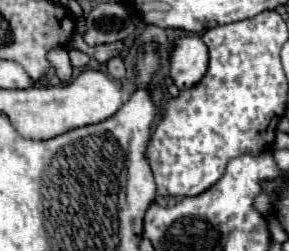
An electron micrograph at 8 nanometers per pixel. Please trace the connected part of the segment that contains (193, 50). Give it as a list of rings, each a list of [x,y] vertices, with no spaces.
[[[198,36],[176,40],[170,52],[170,76],[174,84],[184,90],[202,80],[208,68],[208,48]]]

